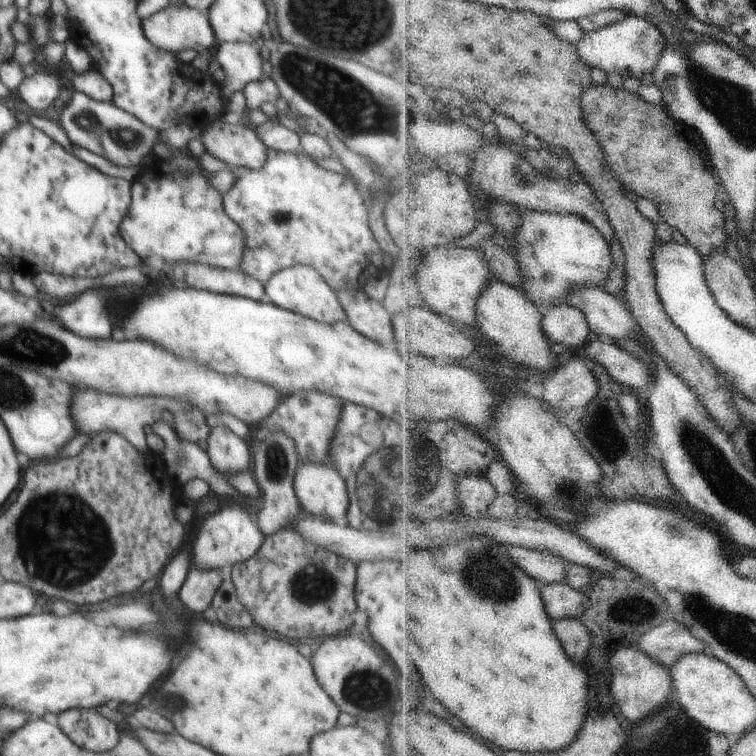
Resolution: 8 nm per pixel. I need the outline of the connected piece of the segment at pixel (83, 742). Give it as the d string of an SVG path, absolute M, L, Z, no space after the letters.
M72 708L57 716L58 727L76 746L88 752L112 752L120 741L121 731L95 709Z

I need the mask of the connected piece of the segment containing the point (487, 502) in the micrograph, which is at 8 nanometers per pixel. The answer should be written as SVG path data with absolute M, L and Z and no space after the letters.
M466 476L460 480L460 515L462 520L468 516L472 520L488 517L488 510L501 495L488 476Z

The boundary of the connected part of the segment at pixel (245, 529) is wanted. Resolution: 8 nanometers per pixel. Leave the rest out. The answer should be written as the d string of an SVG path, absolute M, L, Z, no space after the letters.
M230 506L226 510L212 514L208 520L202 522L202 526L191 544L192 560L190 562L192 564L190 564L190 568L196 566L200 570L230 570L236 564L254 556L264 541L264 532L260 530L254 514L244 506L240 506L240 508Z

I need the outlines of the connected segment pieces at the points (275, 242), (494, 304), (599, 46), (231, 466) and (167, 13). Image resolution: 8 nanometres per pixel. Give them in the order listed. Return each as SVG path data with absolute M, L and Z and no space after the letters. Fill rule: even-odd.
M268 148L268 156L264 166L256 169L245 169L242 167L233 168L234 184L228 192L222 194L222 202L226 208L226 214L240 224L244 230L244 256L240 260L238 271L256 278L260 284L265 285L268 280L290 266L298 264L312 266L324 280L328 281L328 286L335 291L351 288L346 280L346 256L350 252L350 272L363 274L363 279L378 286L385 281L387 275L392 271L392 252L382 233L378 230L378 242L370 230L368 224L368 208L364 204L362 194L358 192L356 186L344 178L338 172L326 170L312 161L308 155L297 152L282 152L274 148ZM330 252L340 260L340 264L324 264L324 258L330 256Z
M497 277L488 282L488 288L480 296L477 331L501 346L511 360L549 374L553 372L552 366L557 364L558 354L552 350L552 344L546 332L542 330L542 320L540 308L519 287L514 287Z
M626 16L622 22L597 31L587 32L579 42L580 58L590 68L606 70L608 74L620 74L622 79L635 77L638 80L644 75L654 76L656 68L660 68L660 60L664 60L664 52L668 48L664 32L646 18Z
M224 426L212 430L208 438L208 454L218 472L238 472L246 470L250 464L246 442Z
M172 3L141 21L144 36L147 36L156 48L162 48L164 52L178 54L182 50L194 50L200 55L207 55L210 46L214 44L214 31L208 22L207 12L196 10L196 8L188 8L186 5L180 8Z

